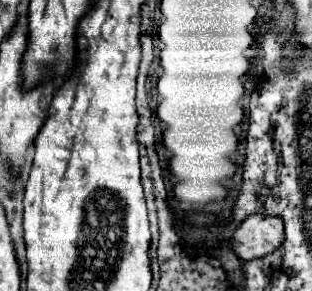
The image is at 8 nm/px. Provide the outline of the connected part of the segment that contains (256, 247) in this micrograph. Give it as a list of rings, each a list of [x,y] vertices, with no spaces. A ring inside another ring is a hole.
[[[259,213],[249,215],[233,233],[233,243],[243,261],[269,255],[283,243],[283,219],[265,217]]]

